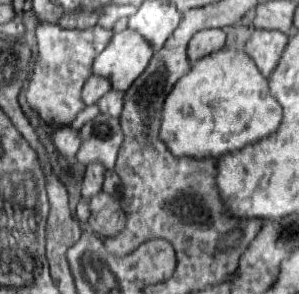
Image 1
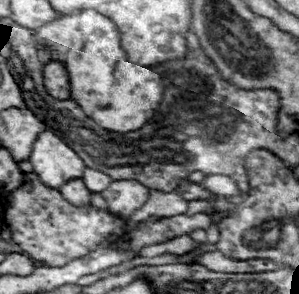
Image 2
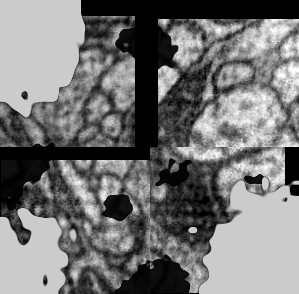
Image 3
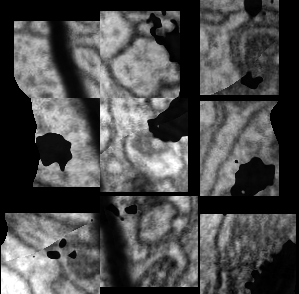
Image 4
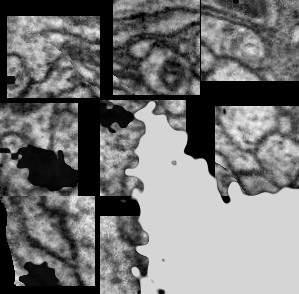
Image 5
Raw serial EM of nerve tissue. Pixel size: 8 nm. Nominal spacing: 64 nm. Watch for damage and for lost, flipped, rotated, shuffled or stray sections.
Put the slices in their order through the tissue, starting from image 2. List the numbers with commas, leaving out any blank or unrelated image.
2, 3, 1, 4, 5

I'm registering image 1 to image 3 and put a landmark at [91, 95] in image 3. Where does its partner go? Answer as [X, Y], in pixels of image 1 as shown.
[91, 74]

